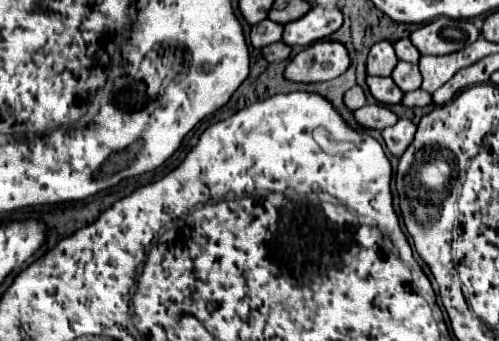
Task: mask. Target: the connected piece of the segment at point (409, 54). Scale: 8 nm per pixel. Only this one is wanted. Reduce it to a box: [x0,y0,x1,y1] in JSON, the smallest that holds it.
[394,39,420,63]

